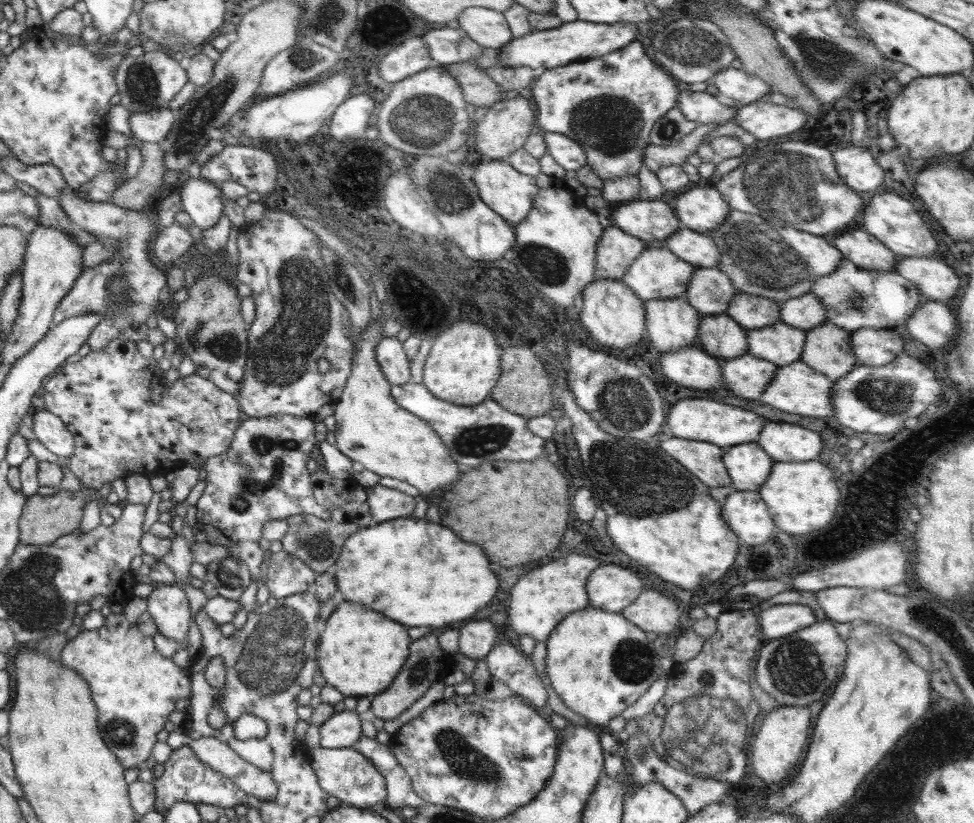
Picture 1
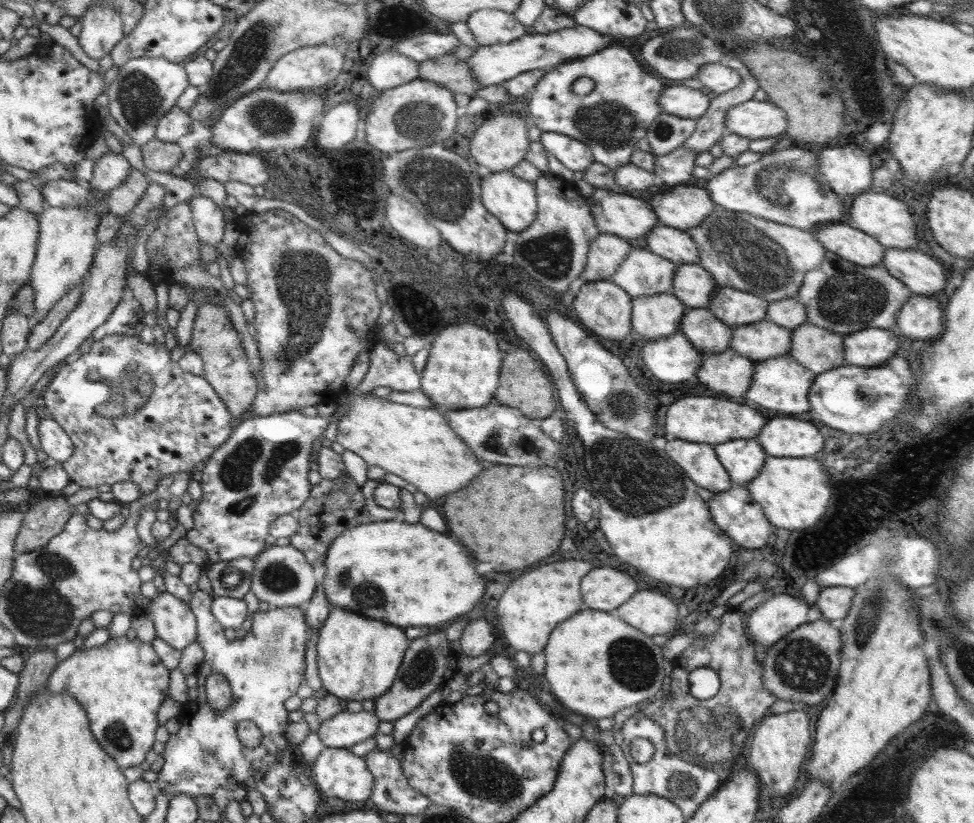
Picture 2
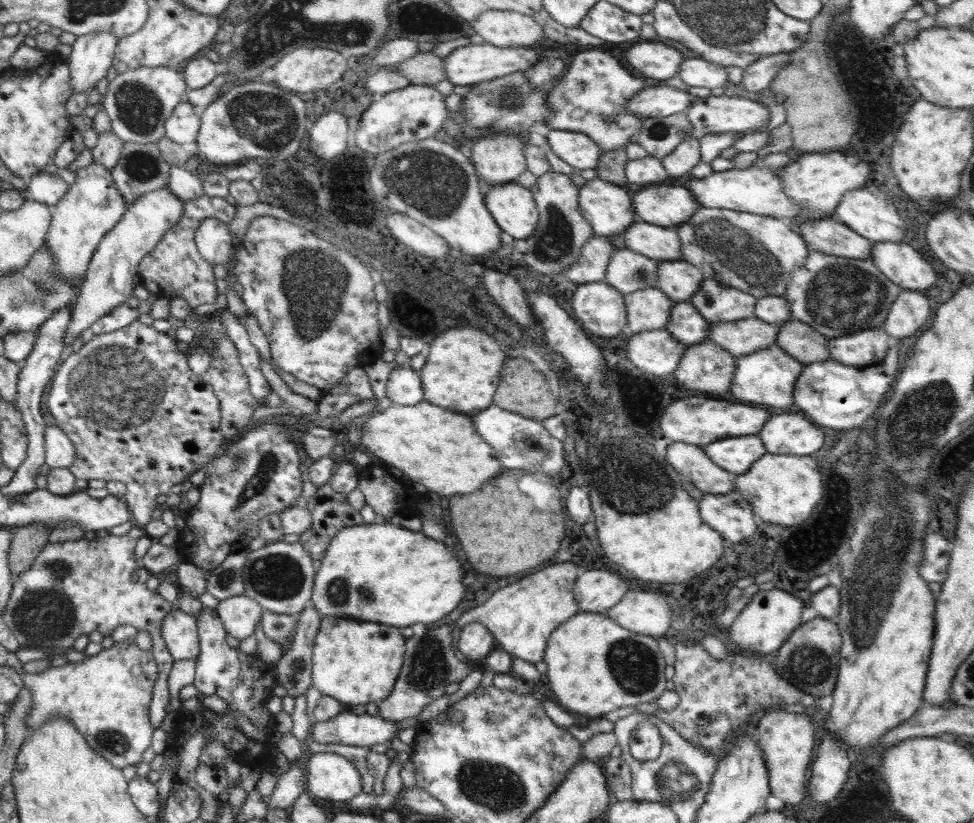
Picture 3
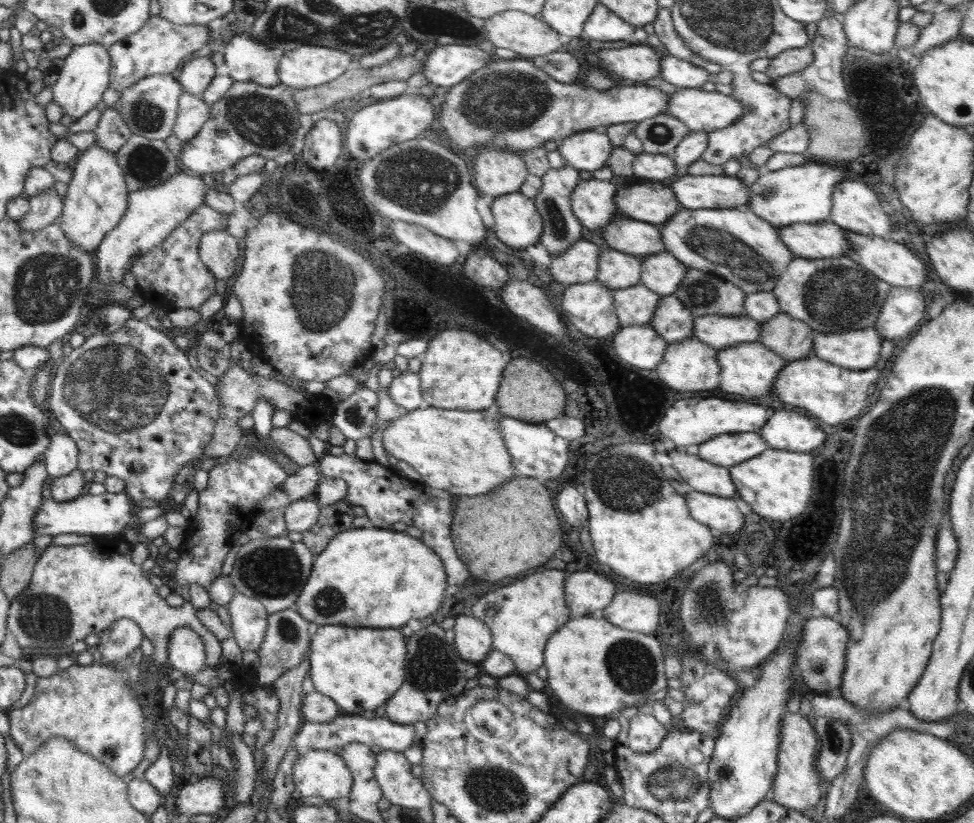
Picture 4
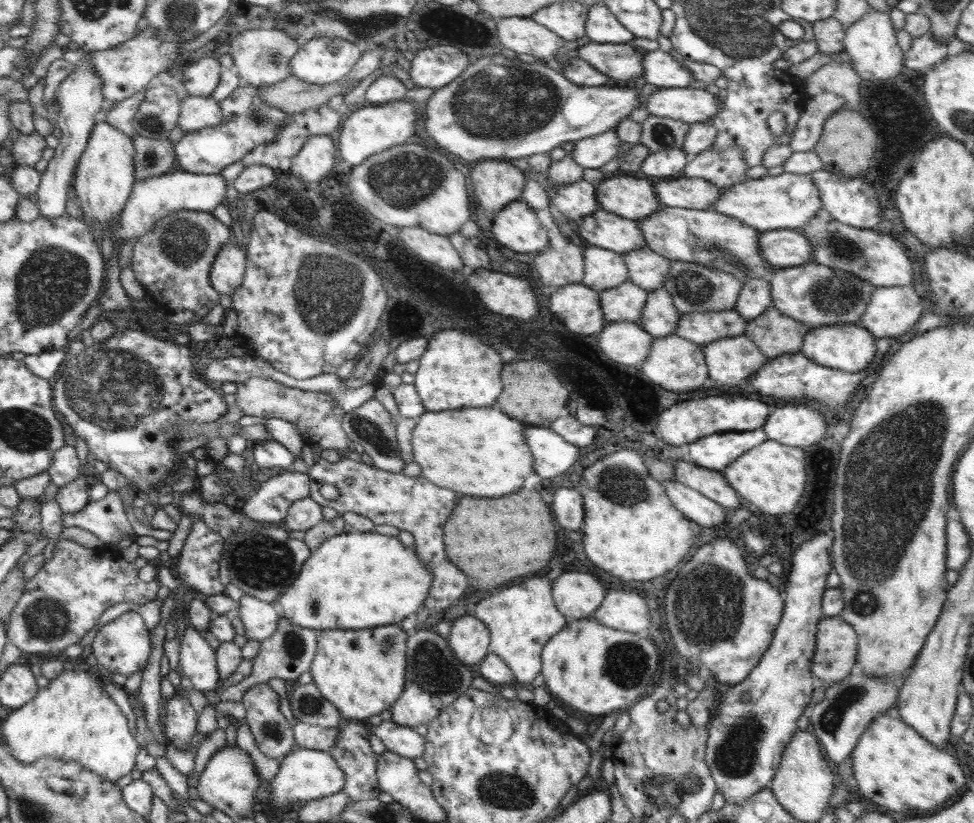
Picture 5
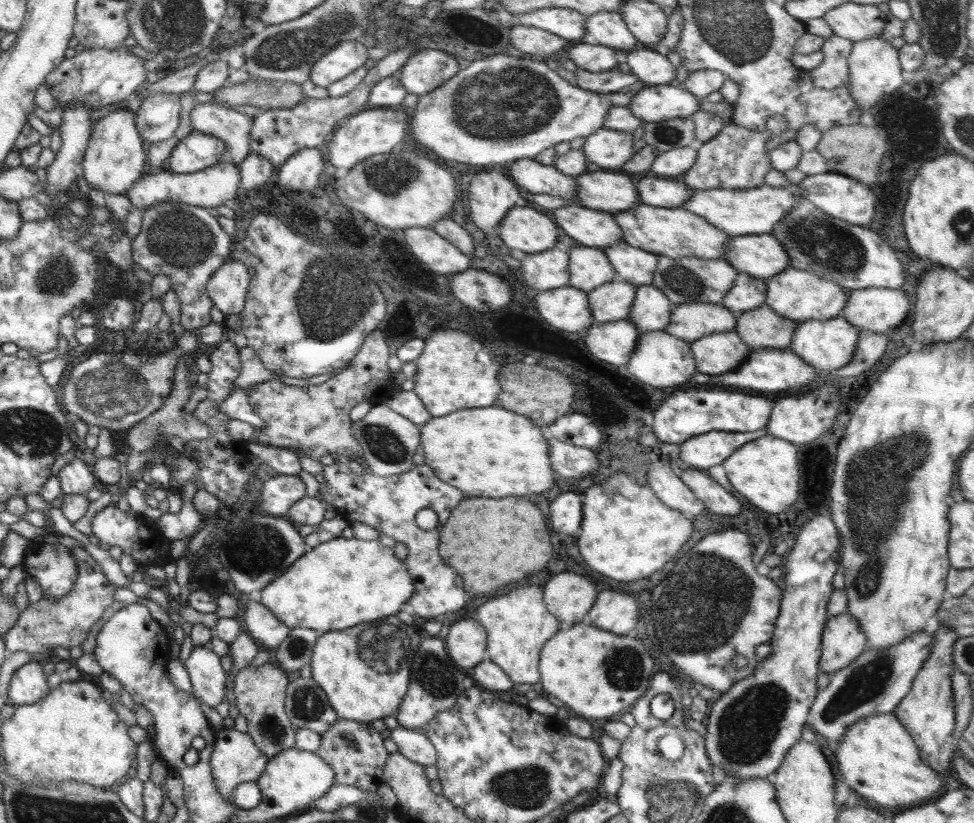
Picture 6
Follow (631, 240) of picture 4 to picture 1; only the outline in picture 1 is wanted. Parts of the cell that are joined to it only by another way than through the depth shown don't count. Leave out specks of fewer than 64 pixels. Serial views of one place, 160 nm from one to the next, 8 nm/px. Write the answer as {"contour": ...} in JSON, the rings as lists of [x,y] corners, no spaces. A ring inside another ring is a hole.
{"contour":[[[680,227],[660,245],[693,267],[717,268],[719,250],[708,234]]]}

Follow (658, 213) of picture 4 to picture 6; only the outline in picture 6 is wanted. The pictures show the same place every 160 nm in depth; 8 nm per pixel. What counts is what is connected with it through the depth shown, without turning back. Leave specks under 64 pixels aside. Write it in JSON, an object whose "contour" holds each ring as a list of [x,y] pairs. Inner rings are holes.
{"contour":[[[585,171],[575,178],[577,200],[586,208],[620,214],[639,205],[641,198],[634,179],[612,171]]]}

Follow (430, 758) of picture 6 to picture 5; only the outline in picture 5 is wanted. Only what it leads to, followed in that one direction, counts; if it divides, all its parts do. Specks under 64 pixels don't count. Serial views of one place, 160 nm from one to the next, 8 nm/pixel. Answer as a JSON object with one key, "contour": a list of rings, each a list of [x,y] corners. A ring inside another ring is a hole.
{"contour":[[[382,721],[378,726],[369,725],[369,730],[378,736],[387,750],[404,758],[420,758],[424,754],[425,738],[415,729],[397,725],[395,722]]]}

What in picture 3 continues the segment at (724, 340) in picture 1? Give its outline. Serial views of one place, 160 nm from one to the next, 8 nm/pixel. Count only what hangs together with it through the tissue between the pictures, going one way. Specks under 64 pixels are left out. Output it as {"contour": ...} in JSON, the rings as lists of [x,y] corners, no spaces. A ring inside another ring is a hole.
{"contour":[[[688,301],[674,302],[664,330],[683,345],[696,345],[708,340],[710,323]]]}

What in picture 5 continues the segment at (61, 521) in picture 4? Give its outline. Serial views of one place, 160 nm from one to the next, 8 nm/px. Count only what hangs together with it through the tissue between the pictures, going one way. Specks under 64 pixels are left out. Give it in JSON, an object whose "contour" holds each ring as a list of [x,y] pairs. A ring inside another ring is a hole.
{"contour":[[[109,492],[100,500],[91,499],[80,512],[62,513],[63,527],[78,526],[90,530],[105,544],[133,539],[137,535],[126,517],[126,502],[115,492]]]}

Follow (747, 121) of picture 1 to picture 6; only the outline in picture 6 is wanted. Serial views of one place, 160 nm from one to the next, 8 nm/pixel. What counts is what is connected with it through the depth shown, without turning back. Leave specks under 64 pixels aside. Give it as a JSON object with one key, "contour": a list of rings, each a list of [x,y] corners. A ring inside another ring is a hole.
{"contour":[[[650,85],[640,89],[627,109],[645,123],[661,123],[669,119],[692,117],[698,110],[697,99],[682,86]]]}

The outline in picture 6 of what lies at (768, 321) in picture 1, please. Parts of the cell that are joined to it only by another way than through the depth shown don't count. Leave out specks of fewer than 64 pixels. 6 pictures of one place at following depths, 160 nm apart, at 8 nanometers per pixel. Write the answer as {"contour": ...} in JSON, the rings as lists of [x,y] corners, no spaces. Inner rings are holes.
{"contour":[[[659,257],[654,271],[652,285],[658,287],[674,306],[696,302],[722,305],[738,271],[724,259],[704,259],[698,257]]]}

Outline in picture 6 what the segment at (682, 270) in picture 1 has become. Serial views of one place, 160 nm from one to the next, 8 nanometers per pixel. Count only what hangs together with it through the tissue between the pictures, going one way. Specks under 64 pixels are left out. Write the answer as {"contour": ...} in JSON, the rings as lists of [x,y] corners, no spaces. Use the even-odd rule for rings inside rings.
{"contour":[[[579,244],[578,247],[570,249],[568,254],[570,271],[568,285],[582,290],[583,293],[589,293],[598,286],[618,278],[603,249]]]}

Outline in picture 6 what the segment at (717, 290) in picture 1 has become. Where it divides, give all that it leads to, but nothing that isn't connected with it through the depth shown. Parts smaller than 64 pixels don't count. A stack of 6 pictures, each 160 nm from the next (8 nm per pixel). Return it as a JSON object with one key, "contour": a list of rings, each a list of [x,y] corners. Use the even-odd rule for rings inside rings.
{"contour":[[[624,240],[604,249],[604,252],[614,267],[618,280],[635,287],[652,285],[660,256],[636,248]]]}

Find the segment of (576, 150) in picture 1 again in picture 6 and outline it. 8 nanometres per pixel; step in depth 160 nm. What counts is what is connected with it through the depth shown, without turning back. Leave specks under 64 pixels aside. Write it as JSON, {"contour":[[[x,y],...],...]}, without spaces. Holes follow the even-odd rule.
{"contour":[[[602,127],[586,137],[582,150],[588,162],[602,169],[619,170],[633,157],[632,138],[632,134]]]}

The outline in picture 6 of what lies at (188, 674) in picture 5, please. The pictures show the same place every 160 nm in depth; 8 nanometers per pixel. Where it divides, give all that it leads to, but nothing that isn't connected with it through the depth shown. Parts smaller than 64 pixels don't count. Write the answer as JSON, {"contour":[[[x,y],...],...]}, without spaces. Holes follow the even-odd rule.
{"contour":[[[195,646],[184,666],[196,698],[212,708],[220,704],[225,695],[226,671],[221,665],[221,658],[207,646]]]}

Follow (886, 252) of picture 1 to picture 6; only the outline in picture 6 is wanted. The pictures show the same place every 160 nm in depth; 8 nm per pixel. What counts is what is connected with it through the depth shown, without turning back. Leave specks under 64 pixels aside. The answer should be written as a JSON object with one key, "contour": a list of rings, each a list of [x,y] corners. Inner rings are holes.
{"contour":[[[772,233],[730,237],[724,260],[738,272],[763,280],[789,266],[784,245]]]}

